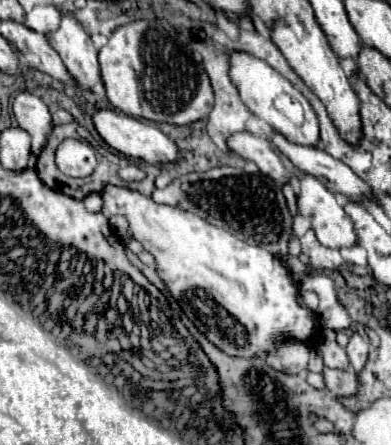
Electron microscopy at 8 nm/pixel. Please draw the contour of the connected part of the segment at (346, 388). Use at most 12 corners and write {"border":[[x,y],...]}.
{"border":[[323,369],[325,385],[339,399],[359,391],[353,371]]}

